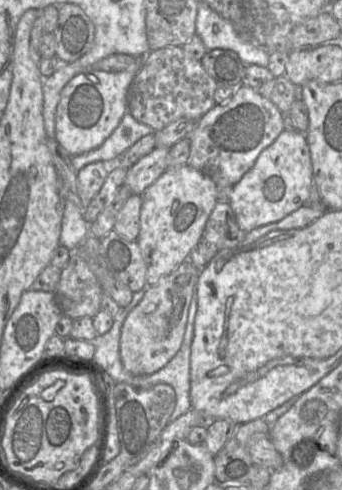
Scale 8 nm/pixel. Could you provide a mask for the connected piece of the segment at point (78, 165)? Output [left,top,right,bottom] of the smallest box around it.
[72,111,155,173]

